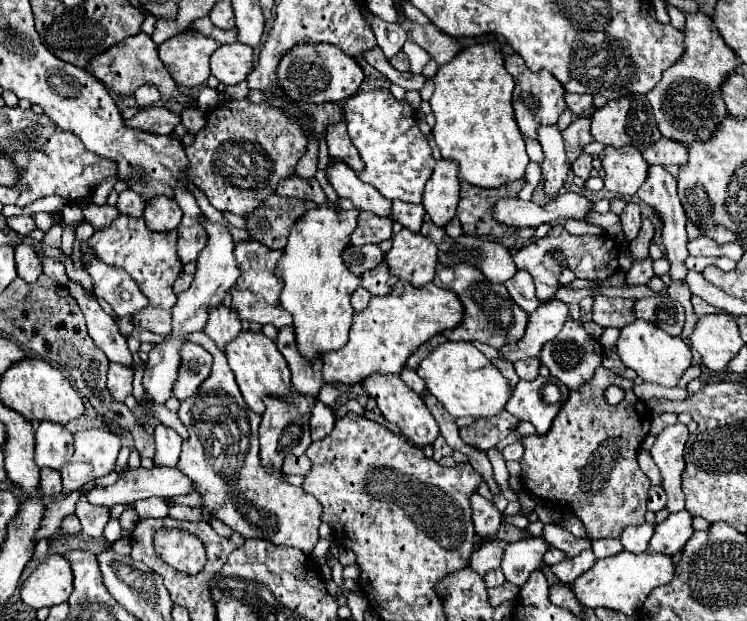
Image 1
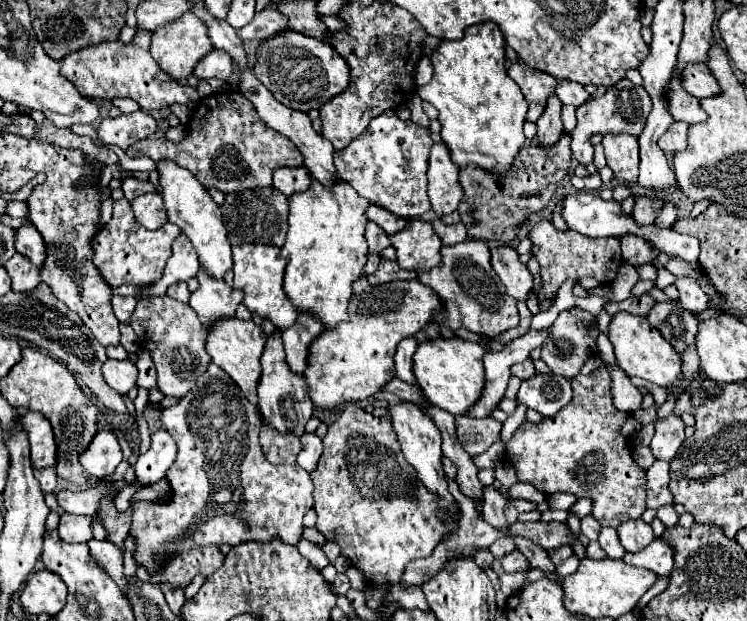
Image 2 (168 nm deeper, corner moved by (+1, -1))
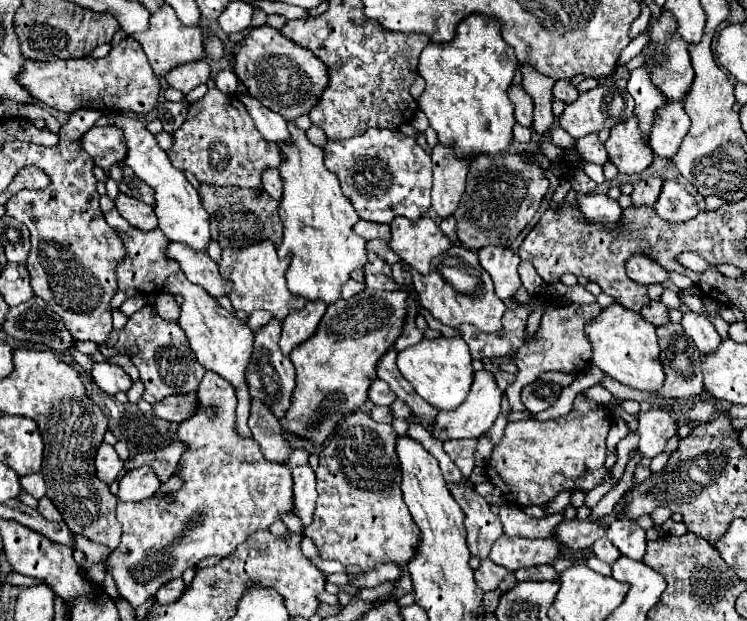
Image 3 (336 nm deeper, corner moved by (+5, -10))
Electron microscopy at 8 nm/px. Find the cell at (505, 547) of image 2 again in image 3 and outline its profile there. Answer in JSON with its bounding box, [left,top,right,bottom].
[488,534,560,570]

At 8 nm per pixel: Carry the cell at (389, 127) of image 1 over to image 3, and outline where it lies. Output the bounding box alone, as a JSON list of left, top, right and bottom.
[326,128,432,224]

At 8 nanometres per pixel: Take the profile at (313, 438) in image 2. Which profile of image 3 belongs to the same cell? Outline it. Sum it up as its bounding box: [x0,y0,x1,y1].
[292,466,316,526]

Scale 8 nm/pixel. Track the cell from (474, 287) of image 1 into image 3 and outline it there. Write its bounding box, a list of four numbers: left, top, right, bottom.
[412,246,506,332]

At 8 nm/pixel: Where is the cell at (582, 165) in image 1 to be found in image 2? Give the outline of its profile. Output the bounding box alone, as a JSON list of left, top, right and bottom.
[570,79,650,166]

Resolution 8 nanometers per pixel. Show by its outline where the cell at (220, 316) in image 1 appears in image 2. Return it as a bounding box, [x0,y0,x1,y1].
[188,269,242,329]

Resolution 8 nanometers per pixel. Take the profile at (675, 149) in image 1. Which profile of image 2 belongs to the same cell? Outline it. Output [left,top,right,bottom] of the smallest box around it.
[658,123,688,153]

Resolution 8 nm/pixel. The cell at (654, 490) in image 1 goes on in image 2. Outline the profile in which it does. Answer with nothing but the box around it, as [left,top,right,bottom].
[646,461,672,509]

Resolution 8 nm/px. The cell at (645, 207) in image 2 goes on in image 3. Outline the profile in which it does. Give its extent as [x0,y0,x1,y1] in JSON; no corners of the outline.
[632,178,662,206]

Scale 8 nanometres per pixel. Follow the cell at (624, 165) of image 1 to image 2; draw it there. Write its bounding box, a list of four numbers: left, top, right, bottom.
[602,135,638,185]

